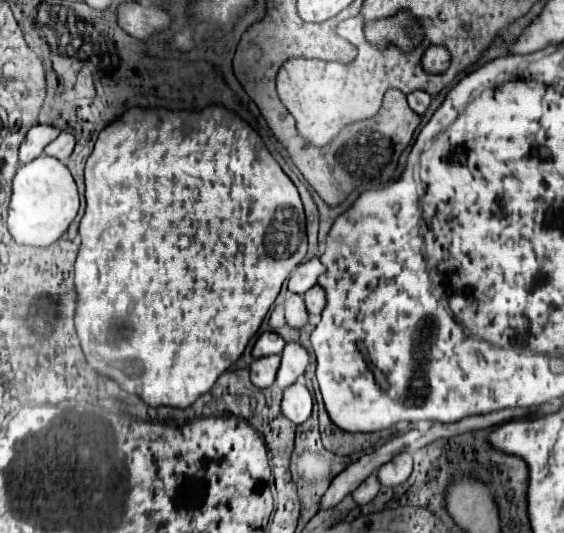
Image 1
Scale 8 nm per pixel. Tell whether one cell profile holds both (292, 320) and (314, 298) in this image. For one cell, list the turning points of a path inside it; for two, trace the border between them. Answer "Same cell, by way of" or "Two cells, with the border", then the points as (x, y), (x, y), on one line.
Two cells, with the border (303, 296), (308, 314), (312, 318)

